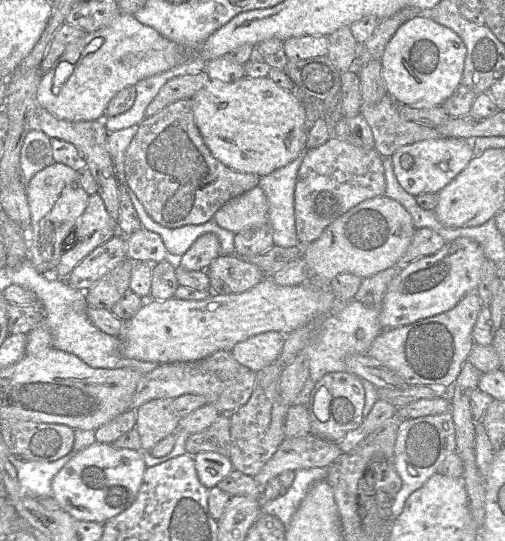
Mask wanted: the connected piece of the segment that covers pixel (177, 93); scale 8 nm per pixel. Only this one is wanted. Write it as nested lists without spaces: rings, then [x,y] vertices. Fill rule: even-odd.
[[[205,71],[171,78],[161,87],[156,97],[147,106],[145,118],[153,116],[178,100],[191,99],[209,81],[210,77]]]

